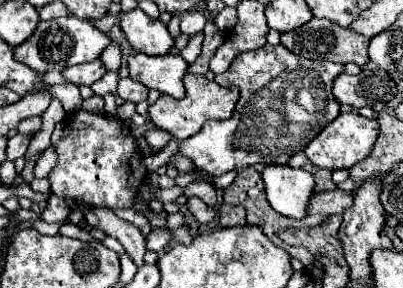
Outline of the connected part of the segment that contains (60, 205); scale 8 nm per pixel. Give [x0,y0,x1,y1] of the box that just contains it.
[39,194,69,222]

